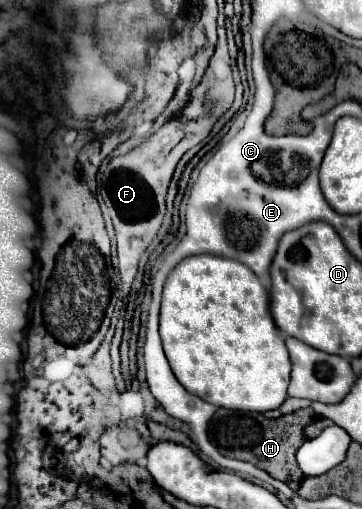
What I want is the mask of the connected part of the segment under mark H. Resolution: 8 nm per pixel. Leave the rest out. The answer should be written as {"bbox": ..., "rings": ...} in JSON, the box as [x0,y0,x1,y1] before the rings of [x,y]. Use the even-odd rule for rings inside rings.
{"bbox":[210,408,316,490],"rings":[[[218,408],[212,422],[210,422],[210,442],[218,448],[222,456],[236,458],[236,460],[246,460],[260,470],[268,472],[272,478],[278,478],[286,482],[292,490],[298,490],[302,482],[302,470],[298,470],[296,464],[296,450],[302,446],[304,438],[304,428],[316,418],[312,408],[298,410],[294,414],[286,414],[280,418],[266,418],[264,414],[258,412],[234,412],[234,410],[224,410]]]}

